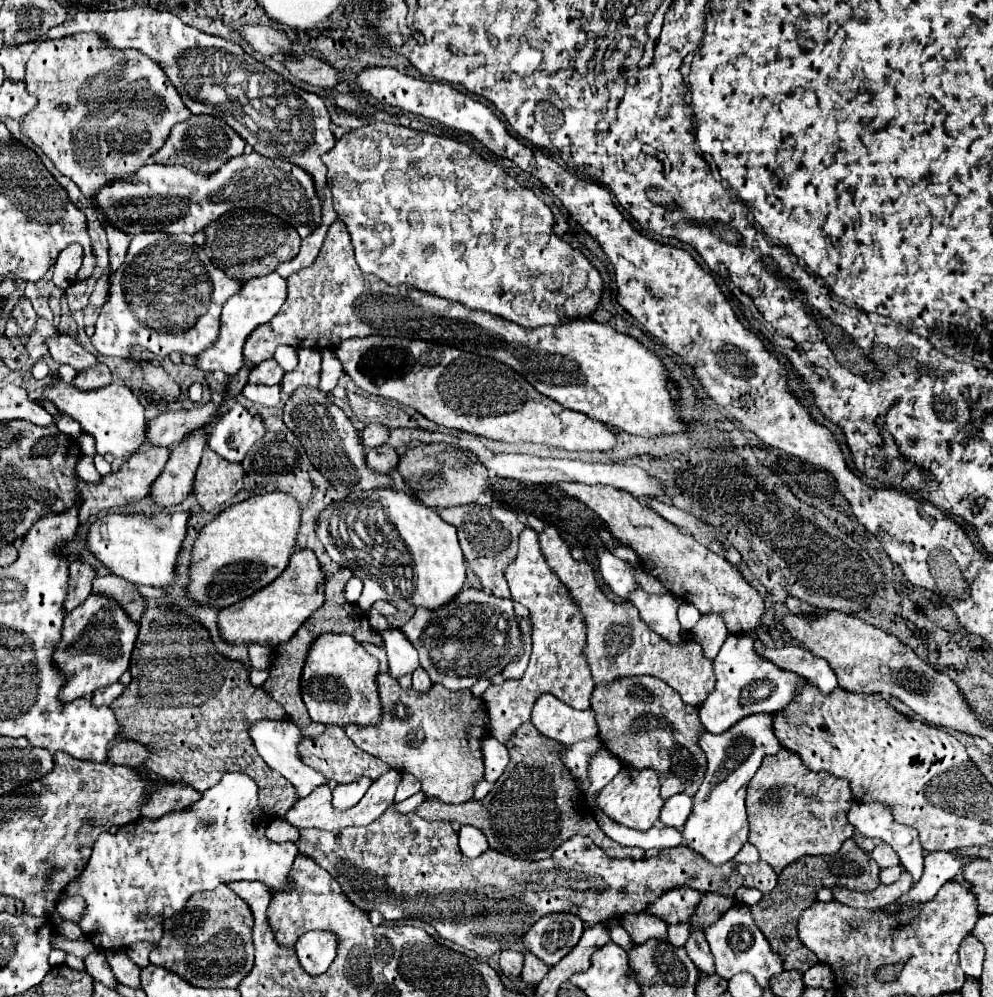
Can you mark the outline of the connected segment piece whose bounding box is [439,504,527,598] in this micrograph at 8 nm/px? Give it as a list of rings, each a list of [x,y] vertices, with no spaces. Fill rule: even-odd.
[[[479,504],[443,508],[443,510],[439,510],[439,516],[457,528],[463,556],[469,562],[475,576],[481,580],[483,588],[487,588],[493,596],[509,598],[505,568],[515,560],[519,534],[523,532],[523,528],[527,528],[527,524],[521,520],[521,516],[513,510],[489,508],[489,506],[479,506]]]

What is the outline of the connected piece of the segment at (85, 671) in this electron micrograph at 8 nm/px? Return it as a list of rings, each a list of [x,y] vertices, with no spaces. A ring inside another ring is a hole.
[[[91,594],[83,604],[71,610],[63,620],[61,642],[57,644],[55,654],[51,654],[53,662],[59,666],[59,672],[65,676],[59,700],[63,704],[73,702],[77,698],[91,696],[99,688],[119,682],[119,678],[129,670],[137,630],[137,624],[123,614],[123,608],[101,594]]]

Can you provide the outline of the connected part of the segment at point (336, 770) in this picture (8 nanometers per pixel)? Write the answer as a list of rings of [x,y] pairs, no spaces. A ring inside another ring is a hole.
[[[327,726],[325,732],[317,738],[301,736],[301,740],[299,740],[299,758],[307,766],[319,770],[325,778],[337,780],[341,784],[347,784],[347,782],[351,782],[359,776],[369,776],[371,780],[377,780],[379,776],[383,776],[389,770],[389,766],[383,760],[359,750],[351,740],[347,740],[347,736],[343,734],[343,728],[339,728],[339,726]]]

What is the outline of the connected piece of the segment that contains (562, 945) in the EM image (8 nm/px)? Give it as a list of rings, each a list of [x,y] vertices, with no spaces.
[[[547,914],[527,930],[523,948],[531,950],[547,966],[555,966],[583,934],[583,922],[575,914]]]

